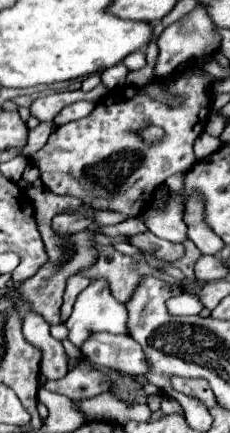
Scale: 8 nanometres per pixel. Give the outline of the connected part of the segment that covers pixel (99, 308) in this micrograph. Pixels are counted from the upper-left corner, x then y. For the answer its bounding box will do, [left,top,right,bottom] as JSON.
[66,280,128,348]

